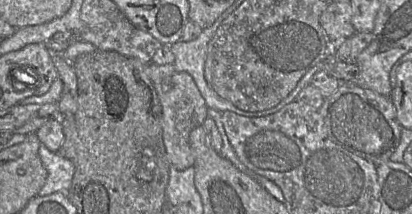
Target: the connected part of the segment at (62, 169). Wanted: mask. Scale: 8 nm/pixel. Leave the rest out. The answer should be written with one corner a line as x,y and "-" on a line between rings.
40,143
39,156
47,171
47,179
39,190
39,196
62,192
67,195
75,173
74,164
57,152
50,151

